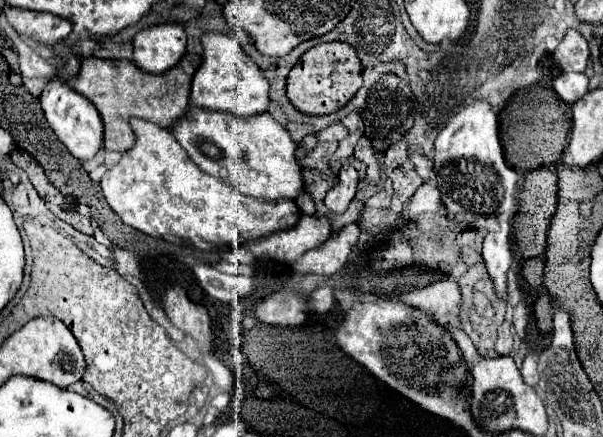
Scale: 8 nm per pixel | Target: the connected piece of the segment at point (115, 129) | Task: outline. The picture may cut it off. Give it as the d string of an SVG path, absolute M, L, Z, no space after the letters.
M186 53L176 65L162 77L148 77L148 73L140 73L132 61L104 61L104 59L82 59L80 75L70 81L70 87L90 99L98 109L104 121L104 149L108 151L130 151L136 143L134 131L130 127L132 117L140 117L152 121L164 129L172 129L190 109L190 83L200 67L202 57Z

